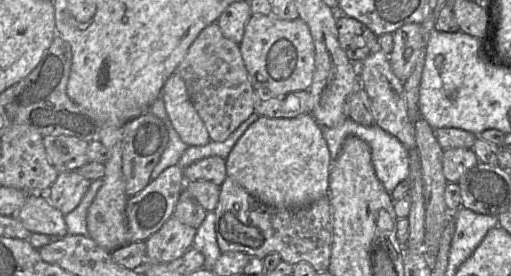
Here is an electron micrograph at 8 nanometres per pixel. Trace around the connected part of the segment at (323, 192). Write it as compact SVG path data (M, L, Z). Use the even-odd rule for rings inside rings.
M310 113L294 118L260 116L226 159L227 176L260 202L282 209L306 207L327 196L332 165L321 126Z

